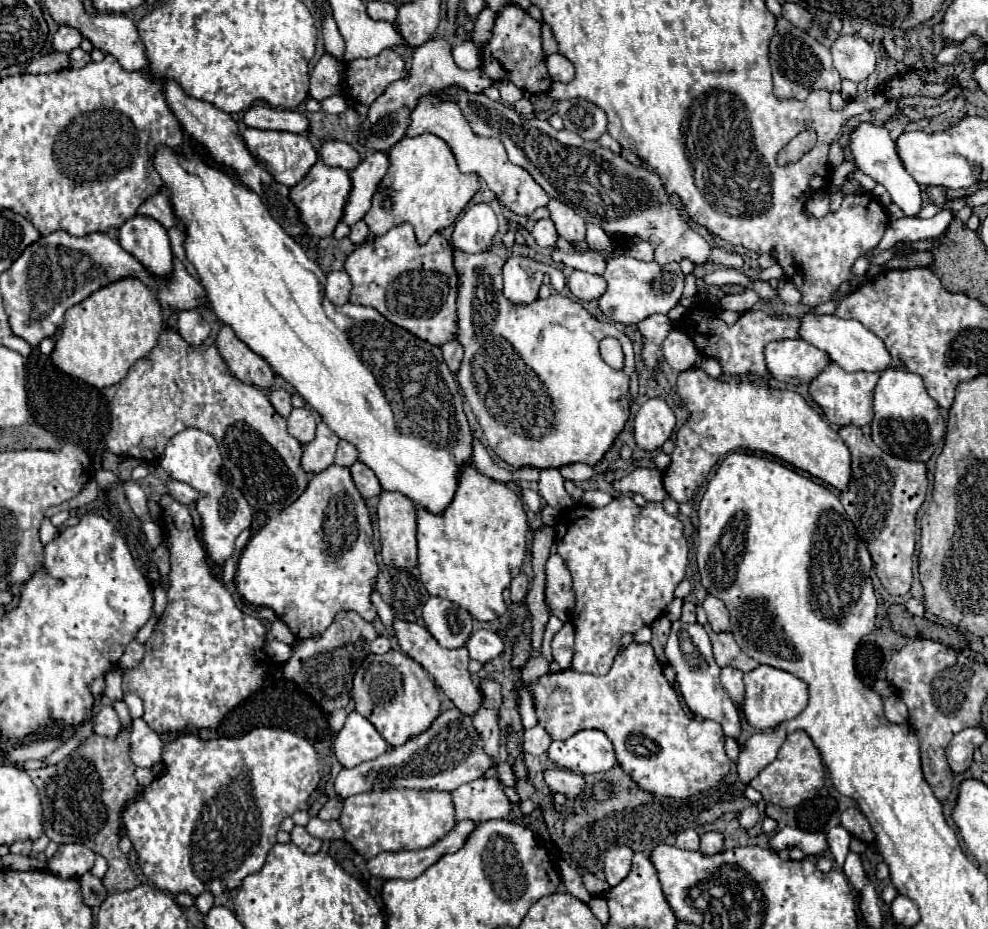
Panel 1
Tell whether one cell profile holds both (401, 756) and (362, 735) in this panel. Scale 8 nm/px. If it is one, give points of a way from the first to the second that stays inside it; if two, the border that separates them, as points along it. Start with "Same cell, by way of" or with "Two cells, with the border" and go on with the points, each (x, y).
Two cells, with the border (343, 768), (351, 769), (356, 767), (356, 765), (360, 765), (360, 763), (372, 761), (372, 759), (377, 759), (388, 750)

